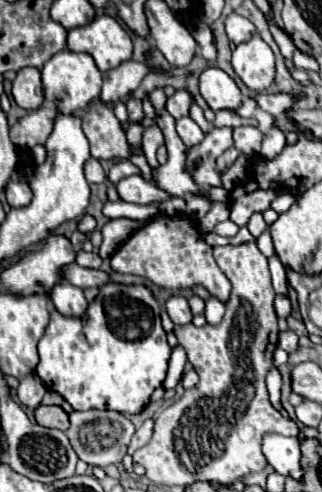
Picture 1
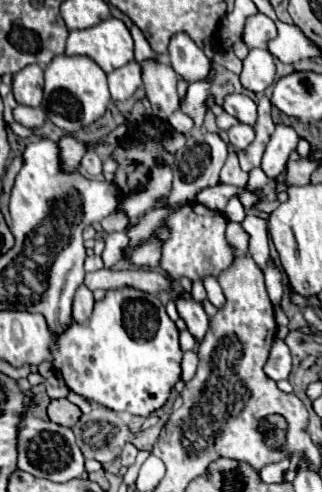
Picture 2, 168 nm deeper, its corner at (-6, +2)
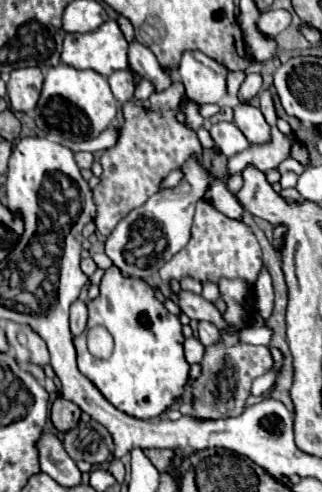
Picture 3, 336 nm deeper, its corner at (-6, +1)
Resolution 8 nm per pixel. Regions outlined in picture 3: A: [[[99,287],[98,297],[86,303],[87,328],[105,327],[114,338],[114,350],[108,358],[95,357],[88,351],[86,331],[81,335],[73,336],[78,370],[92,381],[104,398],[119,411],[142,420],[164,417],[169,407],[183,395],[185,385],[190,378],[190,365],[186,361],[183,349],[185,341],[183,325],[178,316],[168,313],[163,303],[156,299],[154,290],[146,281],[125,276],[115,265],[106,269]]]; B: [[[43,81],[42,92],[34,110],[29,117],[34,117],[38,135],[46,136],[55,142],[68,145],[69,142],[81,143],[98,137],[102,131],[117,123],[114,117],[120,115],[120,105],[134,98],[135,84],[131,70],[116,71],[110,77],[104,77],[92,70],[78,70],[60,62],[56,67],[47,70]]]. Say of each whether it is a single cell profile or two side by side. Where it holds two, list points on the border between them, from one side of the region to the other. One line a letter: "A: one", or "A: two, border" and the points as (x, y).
A: one
B: two, border (108, 78), (111, 93), (120, 104)

